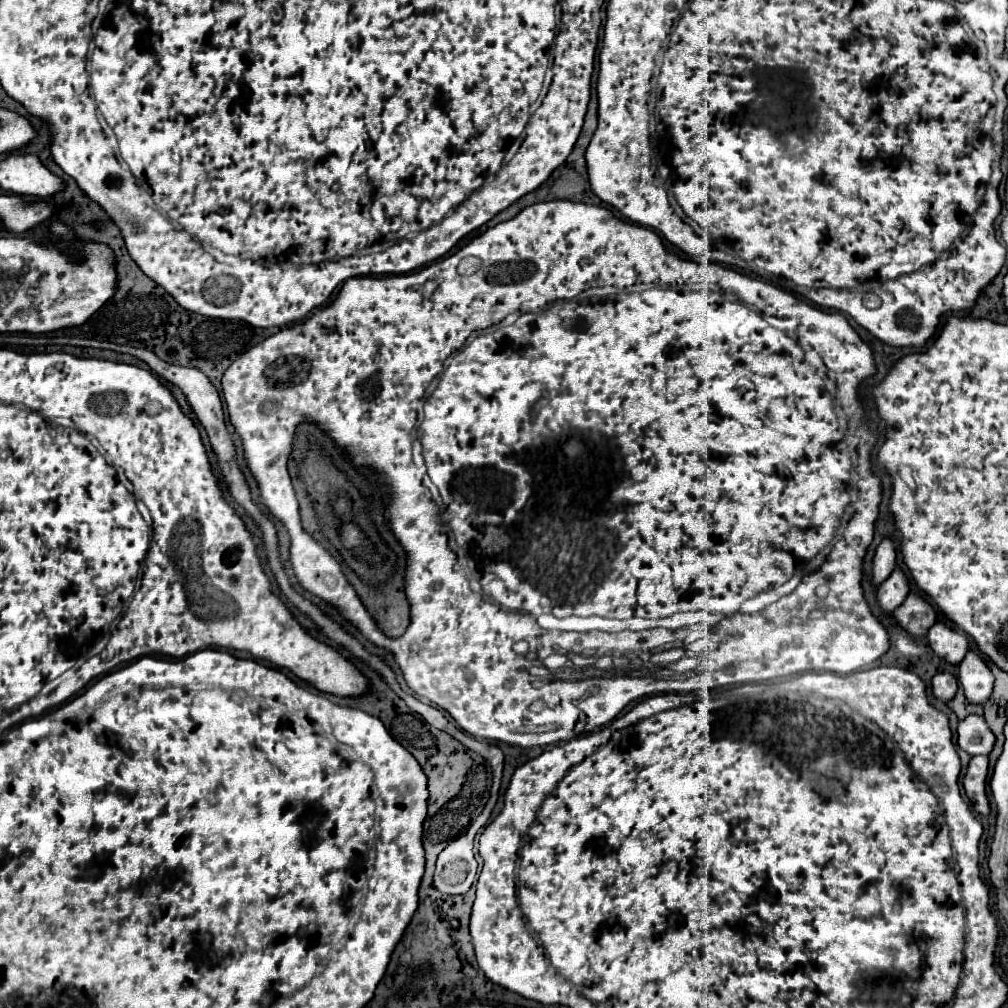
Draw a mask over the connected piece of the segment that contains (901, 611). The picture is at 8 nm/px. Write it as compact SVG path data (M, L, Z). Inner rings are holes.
M911 593L895 611L893 611L895 619L899 621L899 625L909 631L915 637L923 637L927 635L929 627L937 621L937 613L933 609L933 605L919 597L917 593Z

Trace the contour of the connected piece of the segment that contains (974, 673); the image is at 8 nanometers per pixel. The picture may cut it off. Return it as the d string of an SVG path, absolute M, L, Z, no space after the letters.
M967 651L959 663L959 683L971 703L985 703L993 691L993 673L987 663L975 653Z

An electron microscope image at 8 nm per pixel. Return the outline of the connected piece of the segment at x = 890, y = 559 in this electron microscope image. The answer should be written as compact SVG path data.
M883 539L873 557L873 581L879 585L885 581L895 567L895 543L891 539Z

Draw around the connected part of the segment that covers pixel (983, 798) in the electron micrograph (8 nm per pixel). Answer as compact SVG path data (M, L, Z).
M977 755L977 757L971 759L969 769L965 773L965 779L963 779L965 793L967 793L969 801L973 803L973 809L979 815L989 815L989 811L991 811L987 789L985 789L987 773L989 773L989 757L987 755Z

